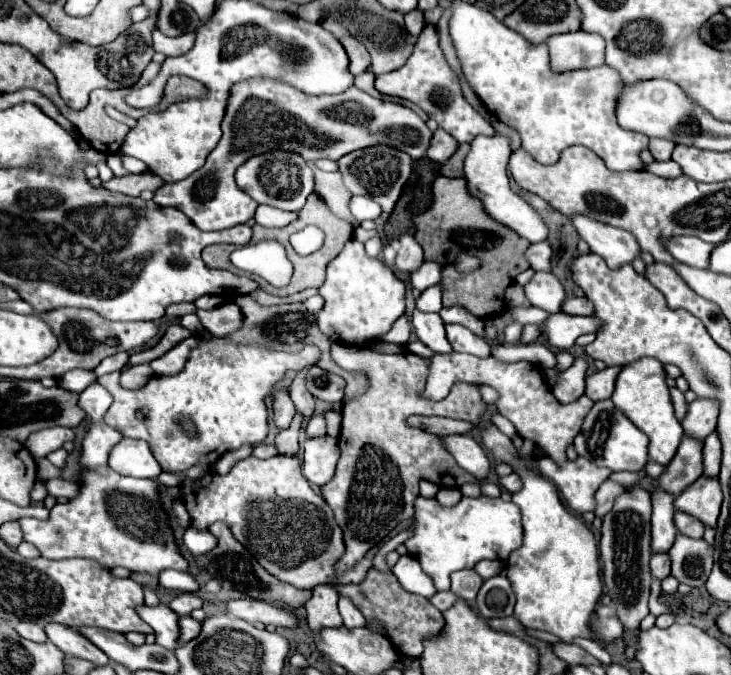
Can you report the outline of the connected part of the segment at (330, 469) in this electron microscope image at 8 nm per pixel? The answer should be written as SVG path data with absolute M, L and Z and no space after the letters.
M325 434L305 438L303 442L303 474L315 486L323 486L335 474L337 460L341 456L337 438Z

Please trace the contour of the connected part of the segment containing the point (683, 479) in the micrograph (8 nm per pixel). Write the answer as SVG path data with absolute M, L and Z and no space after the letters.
M685 434L673 462L669 462L667 472L657 482L659 488L671 490L671 494L677 496L701 474L703 474L703 440Z

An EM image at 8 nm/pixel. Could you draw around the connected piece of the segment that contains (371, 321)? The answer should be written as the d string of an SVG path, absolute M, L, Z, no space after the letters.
M355 238L327 264L327 278L319 294L325 298L323 310L317 314L321 332L329 338L337 334L343 342L355 346L363 346L389 332L393 322L405 312L405 282L379 258L371 258Z

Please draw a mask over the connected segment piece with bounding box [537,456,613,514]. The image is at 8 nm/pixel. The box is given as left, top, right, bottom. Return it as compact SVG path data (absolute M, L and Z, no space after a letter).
M541 456L537 466L543 476L553 480L567 506L579 514L595 510L595 492L613 474L609 468L599 468L595 462L589 462L589 458L579 456L565 460L561 466L549 456Z

